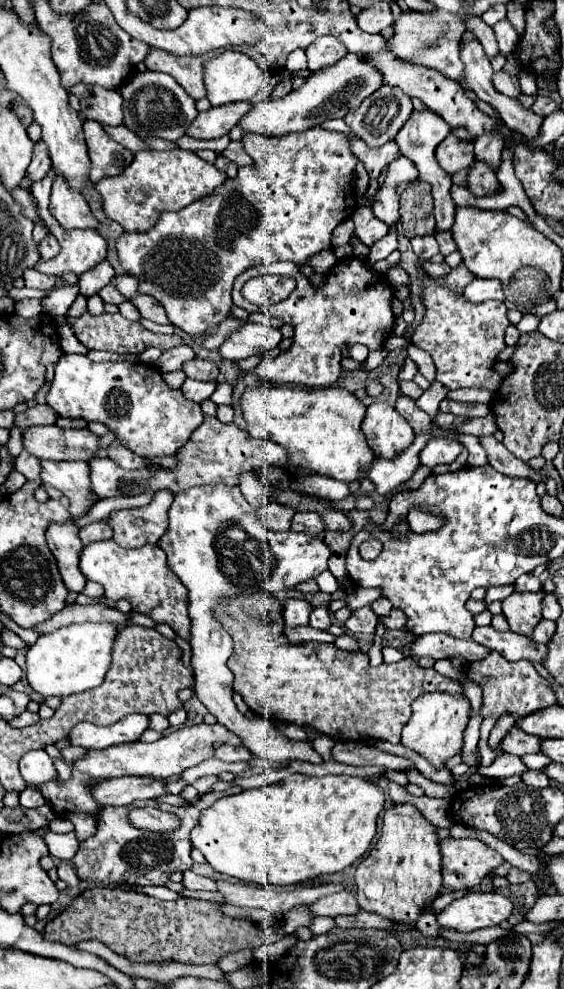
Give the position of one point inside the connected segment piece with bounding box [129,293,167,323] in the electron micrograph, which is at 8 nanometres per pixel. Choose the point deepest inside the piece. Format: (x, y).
(149, 308)

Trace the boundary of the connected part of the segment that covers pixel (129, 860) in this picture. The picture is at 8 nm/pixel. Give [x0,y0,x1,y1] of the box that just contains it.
[71,793,221,885]

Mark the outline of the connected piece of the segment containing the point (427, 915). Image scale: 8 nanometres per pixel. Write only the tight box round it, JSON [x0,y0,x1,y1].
[417,909,439,939]

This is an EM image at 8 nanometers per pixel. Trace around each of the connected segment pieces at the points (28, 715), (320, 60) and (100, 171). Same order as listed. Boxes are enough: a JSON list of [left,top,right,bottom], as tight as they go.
[[11,711,39,727],[305,35,347,71],[83,119,133,183]]

